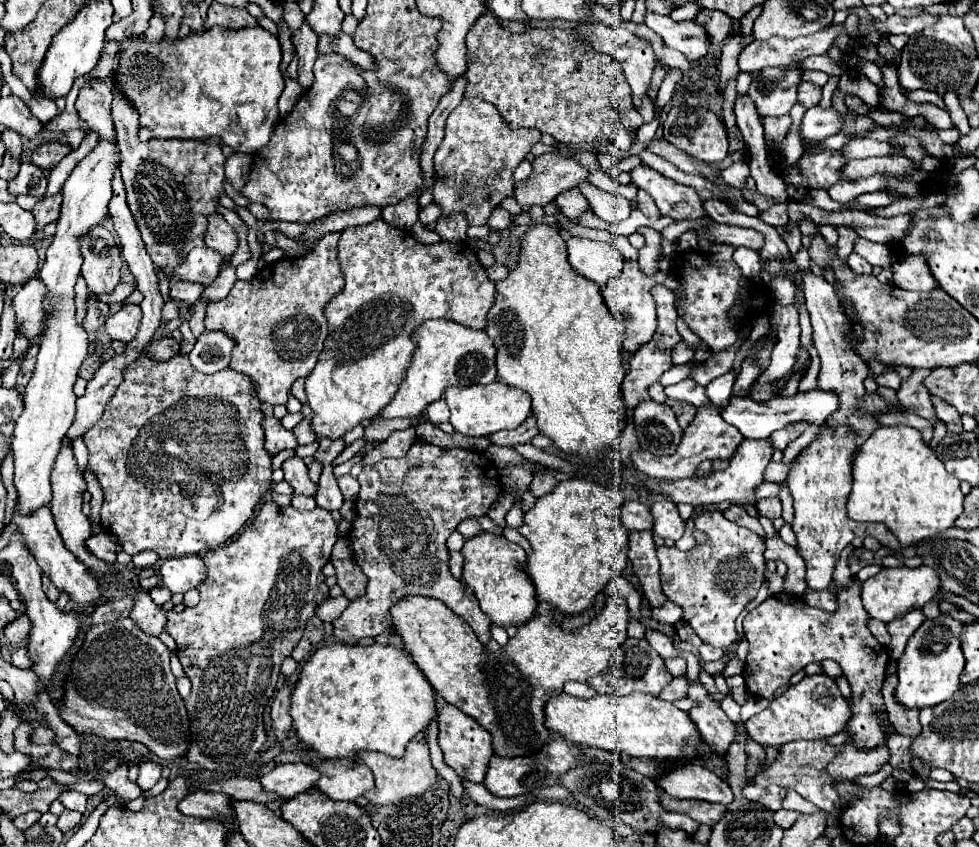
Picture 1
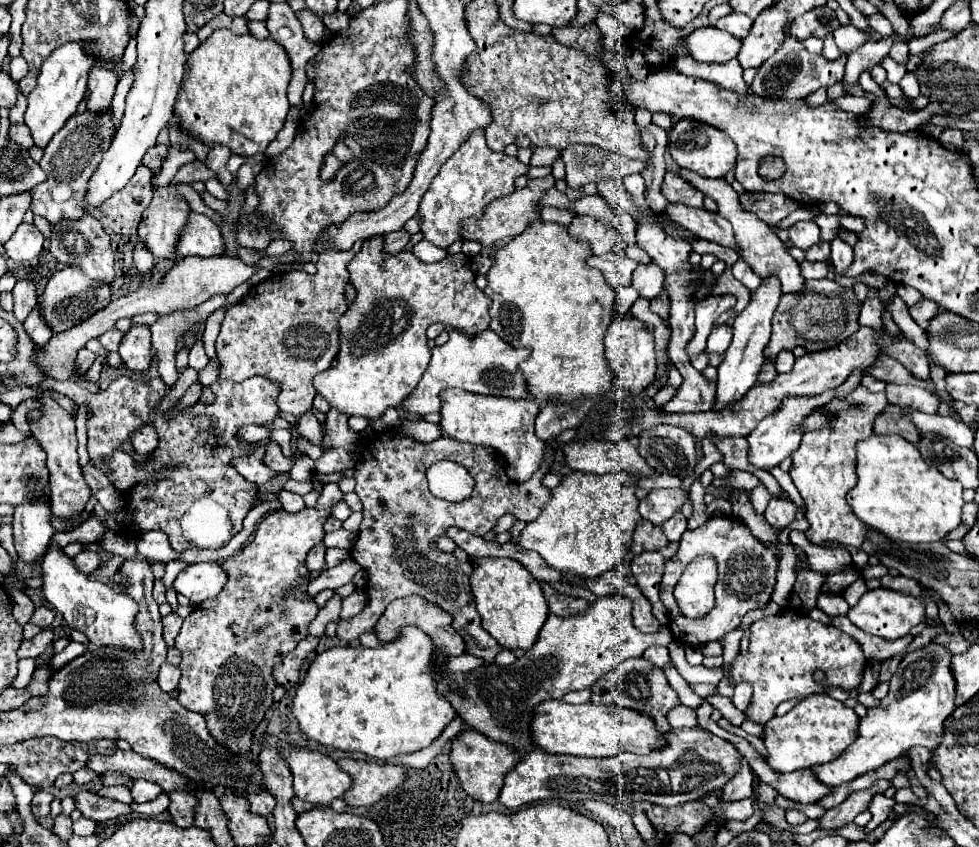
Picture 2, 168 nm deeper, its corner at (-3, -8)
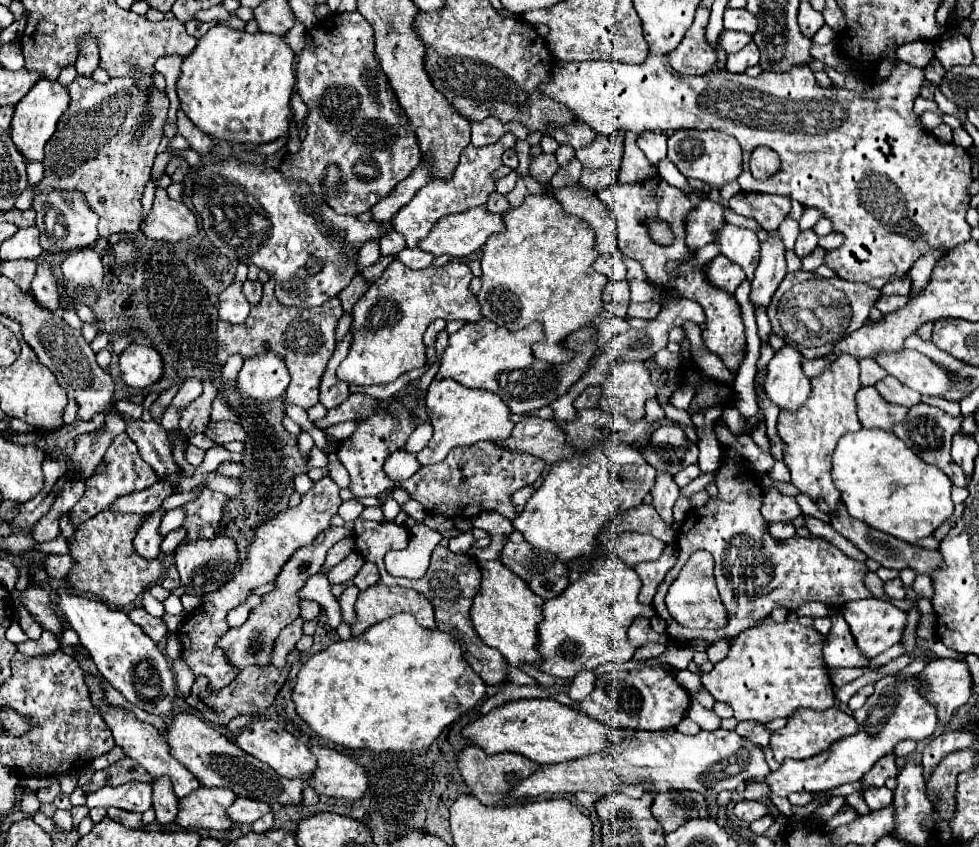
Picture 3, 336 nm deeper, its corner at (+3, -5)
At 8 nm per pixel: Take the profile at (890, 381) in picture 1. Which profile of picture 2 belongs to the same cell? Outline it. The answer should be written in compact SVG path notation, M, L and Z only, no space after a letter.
M886 385L886 397L894 405L908 405L926 413L938 413L940 401L934 393L918 387L918 385Z

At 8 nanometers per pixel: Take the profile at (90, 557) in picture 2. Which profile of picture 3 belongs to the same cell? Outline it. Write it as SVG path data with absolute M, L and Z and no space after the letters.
M50 554L50 556L42 562L48 578L54 578L54 580L64 578L64 576L70 572L72 564L74 564L74 560L72 560L68 554L62 554L62 556L60 556L60 554Z

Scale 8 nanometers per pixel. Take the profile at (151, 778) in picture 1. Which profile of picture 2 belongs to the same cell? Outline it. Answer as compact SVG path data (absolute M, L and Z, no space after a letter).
M136 779L130 791L132 791L132 801L146 803L146 801L156 799L162 793L162 787L158 783L152 783L152 781L146 781L146 779Z

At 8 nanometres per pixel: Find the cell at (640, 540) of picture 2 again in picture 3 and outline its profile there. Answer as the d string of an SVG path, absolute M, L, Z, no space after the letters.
M626 532L618 540L608 542L608 550L620 556L630 568L634 568L640 562L658 560L660 554L664 552L664 546L666 544L660 542L658 538L636 532Z

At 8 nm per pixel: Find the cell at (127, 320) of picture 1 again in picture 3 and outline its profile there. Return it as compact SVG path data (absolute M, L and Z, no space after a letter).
M130 344L126 352L120 354L122 378L130 388L148 388L162 378L164 364L162 356L154 348L142 344Z

